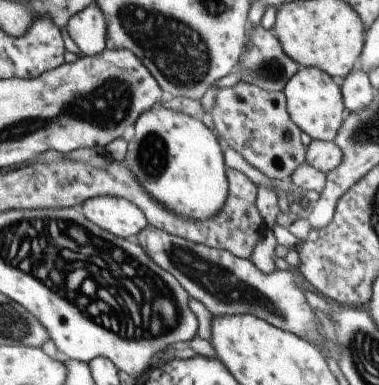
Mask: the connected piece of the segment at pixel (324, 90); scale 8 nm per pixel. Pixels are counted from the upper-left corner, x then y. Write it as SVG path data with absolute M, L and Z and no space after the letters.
M299 67L297 72L282 88L286 98L286 111L293 124L300 132L305 132L312 139L332 141L342 124L344 104L338 81L332 79L326 72L315 67Z

